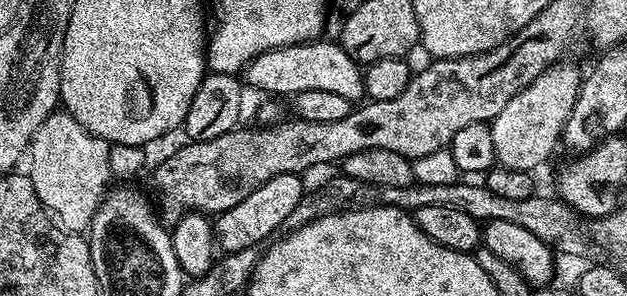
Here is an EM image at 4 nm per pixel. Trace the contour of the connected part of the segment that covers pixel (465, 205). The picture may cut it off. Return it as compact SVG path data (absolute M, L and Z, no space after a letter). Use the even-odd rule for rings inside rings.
M336 175L328 189L323 189L320 193L304 192L301 203L295 208L293 221L296 226L304 225L327 213L338 213L351 206L392 205L408 211L421 207L457 207L457 211L465 211L465 215L473 215L473 219L481 223L509 219L509 223L517 223L525 227L525 231L533 231L537 239L554 247L560 254L563 252L575 257L582 251L583 235L579 231L580 218L564 201L558 199L550 201L547 197L539 197L540 195L533 195L529 199L504 199L502 195L493 195L493 191L489 191L486 184L466 185L465 181L460 179L445 187L429 187L418 183L409 187L381 187L352 177Z

